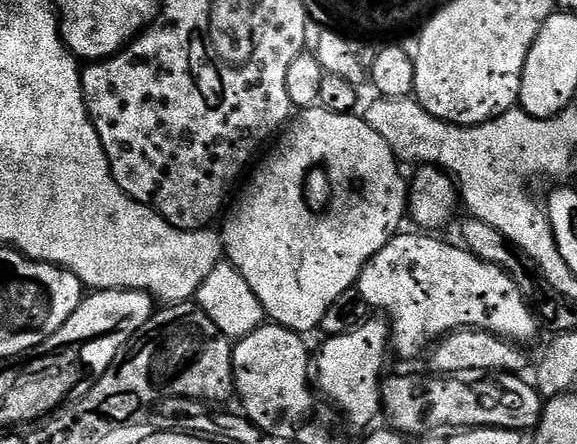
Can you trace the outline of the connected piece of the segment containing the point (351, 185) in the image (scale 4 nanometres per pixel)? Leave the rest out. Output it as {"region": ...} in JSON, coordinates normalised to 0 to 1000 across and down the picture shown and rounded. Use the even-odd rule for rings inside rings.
{"region":[[[553,236],[522,248],[484,306],[485,324],[466,345],[464,360],[444,387],[440,387],[442,383],[435,387],[437,405],[425,417],[423,432],[418,435],[416,450],[409,457],[409,468],[402,477],[399,477],[400,473],[393,477],[395,495],[388,502],[388,520],[385,518],[386,572],[392,577],[393,590],[406,595],[412,615],[419,615],[419,624],[426,624],[426,642],[433,642],[433,651],[440,651],[440,669],[447,669],[459,712],[477,734],[494,736],[515,750],[541,743],[546,748],[555,734],[558,714],[565,714],[565,696],[572,696],[572,687],[579,687],[579,678],[586,678],[586,669],[593,669],[593,660],[612,653],[622,640],[627,606],[638,595],[641,579],[648,579],[648,570],[655,570],[655,561],[662,561],[679,541],[679,532],[695,518],[693,500],[704,493],[707,412],[704,394],[700,403],[698,390],[693,387],[695,369],[676,336],[676,327],[669,327],[669,318],[662,318],[662,309],[655,300],[648,300],[648,291],[641,291],[636,266],[624,261],[622,268],[620,261],[622,257],[617,255],[607,259],[572,255]]]}

